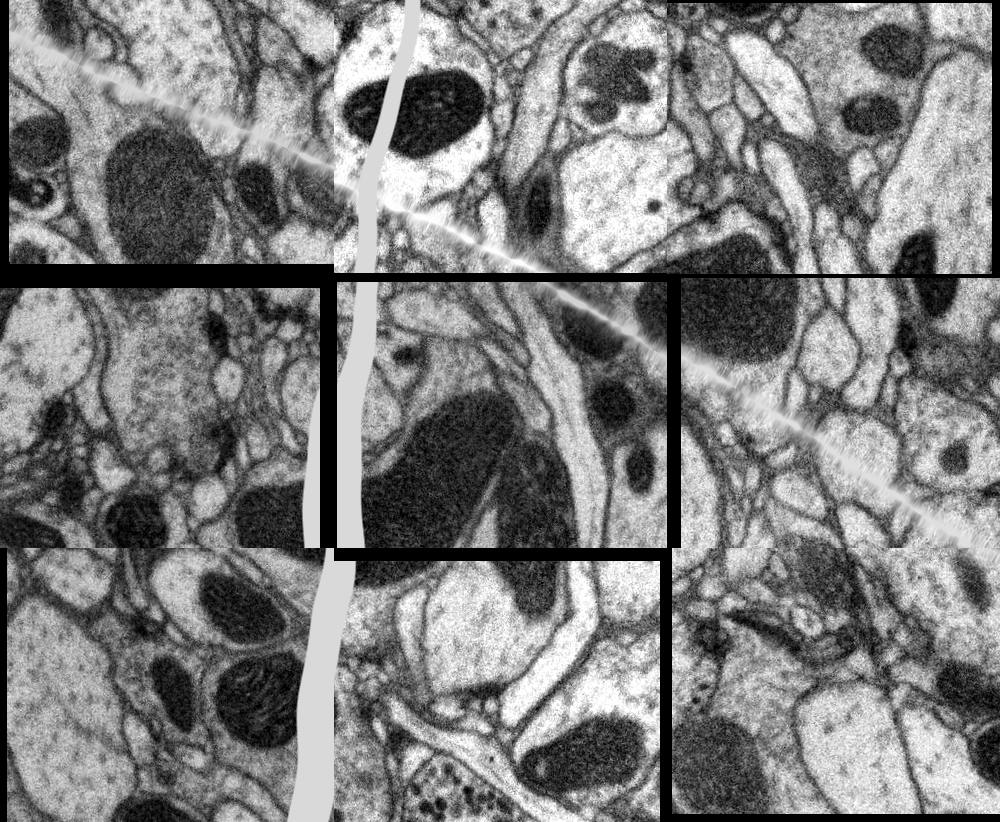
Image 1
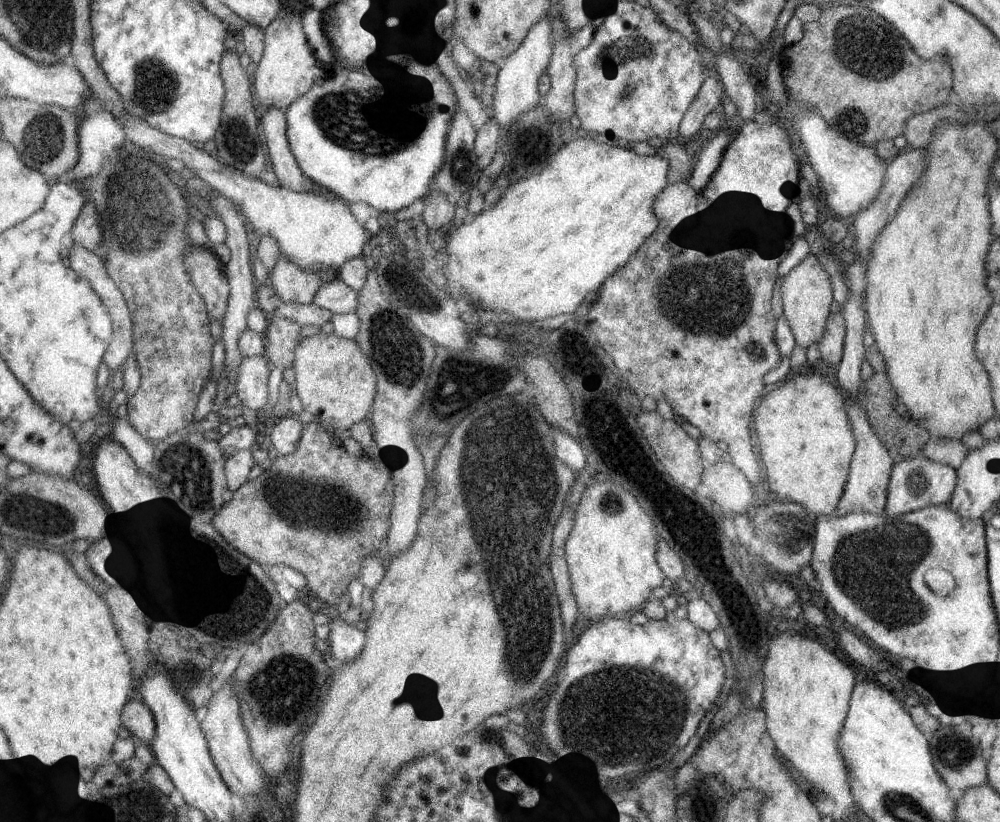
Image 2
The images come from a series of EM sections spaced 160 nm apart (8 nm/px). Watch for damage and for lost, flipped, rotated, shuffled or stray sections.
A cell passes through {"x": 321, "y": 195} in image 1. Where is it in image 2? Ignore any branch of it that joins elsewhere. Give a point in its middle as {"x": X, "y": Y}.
{"x": 285, "y": 162}

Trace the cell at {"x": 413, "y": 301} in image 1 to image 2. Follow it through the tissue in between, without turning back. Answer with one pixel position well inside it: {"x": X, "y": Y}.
{"x": 338, "y": 297}

